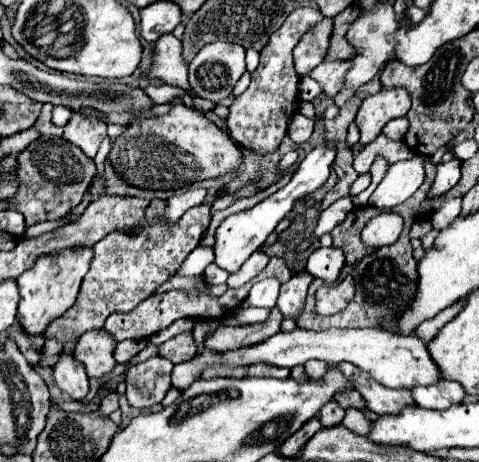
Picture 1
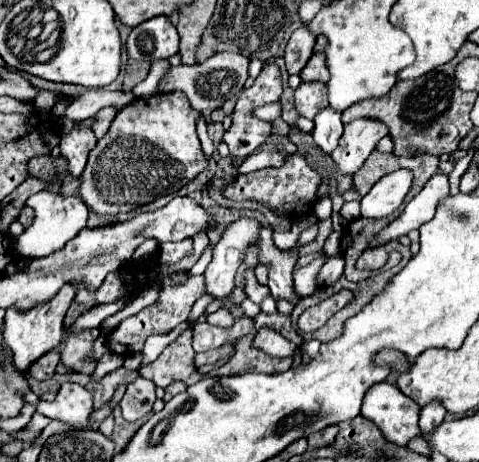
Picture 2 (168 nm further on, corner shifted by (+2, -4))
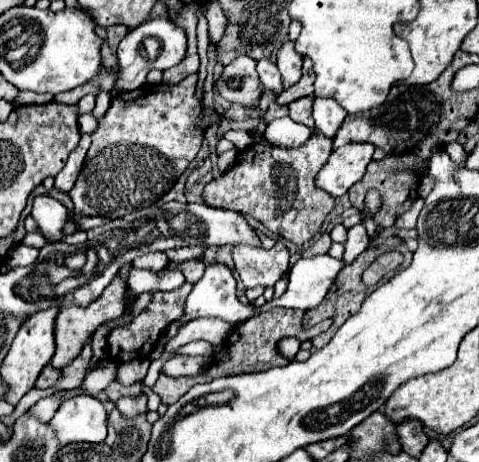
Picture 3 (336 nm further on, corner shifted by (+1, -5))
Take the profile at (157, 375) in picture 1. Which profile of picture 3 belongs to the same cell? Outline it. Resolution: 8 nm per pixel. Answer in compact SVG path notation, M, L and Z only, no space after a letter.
M141 393L137 397L121 397L117 401L117 409L123 417L139 417L139 413L147 413L147 395Z

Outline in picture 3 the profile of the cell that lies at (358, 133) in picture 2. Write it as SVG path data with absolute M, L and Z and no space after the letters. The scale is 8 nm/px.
M351 143L343 145L343 149L335 149L329 161L319 171L315 183L333 197L347 193L347 189L365 175L373 153L375 145L367 143Z

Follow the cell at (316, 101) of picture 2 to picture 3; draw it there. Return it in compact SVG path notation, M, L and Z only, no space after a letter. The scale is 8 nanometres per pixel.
M313 95L311 97L303 97L299 101L293 101L289 105L289 117L295 119L297 123L303 123L303 125L313 129L313 117L311 117L311 105L313 105L313 101L315 101Z

